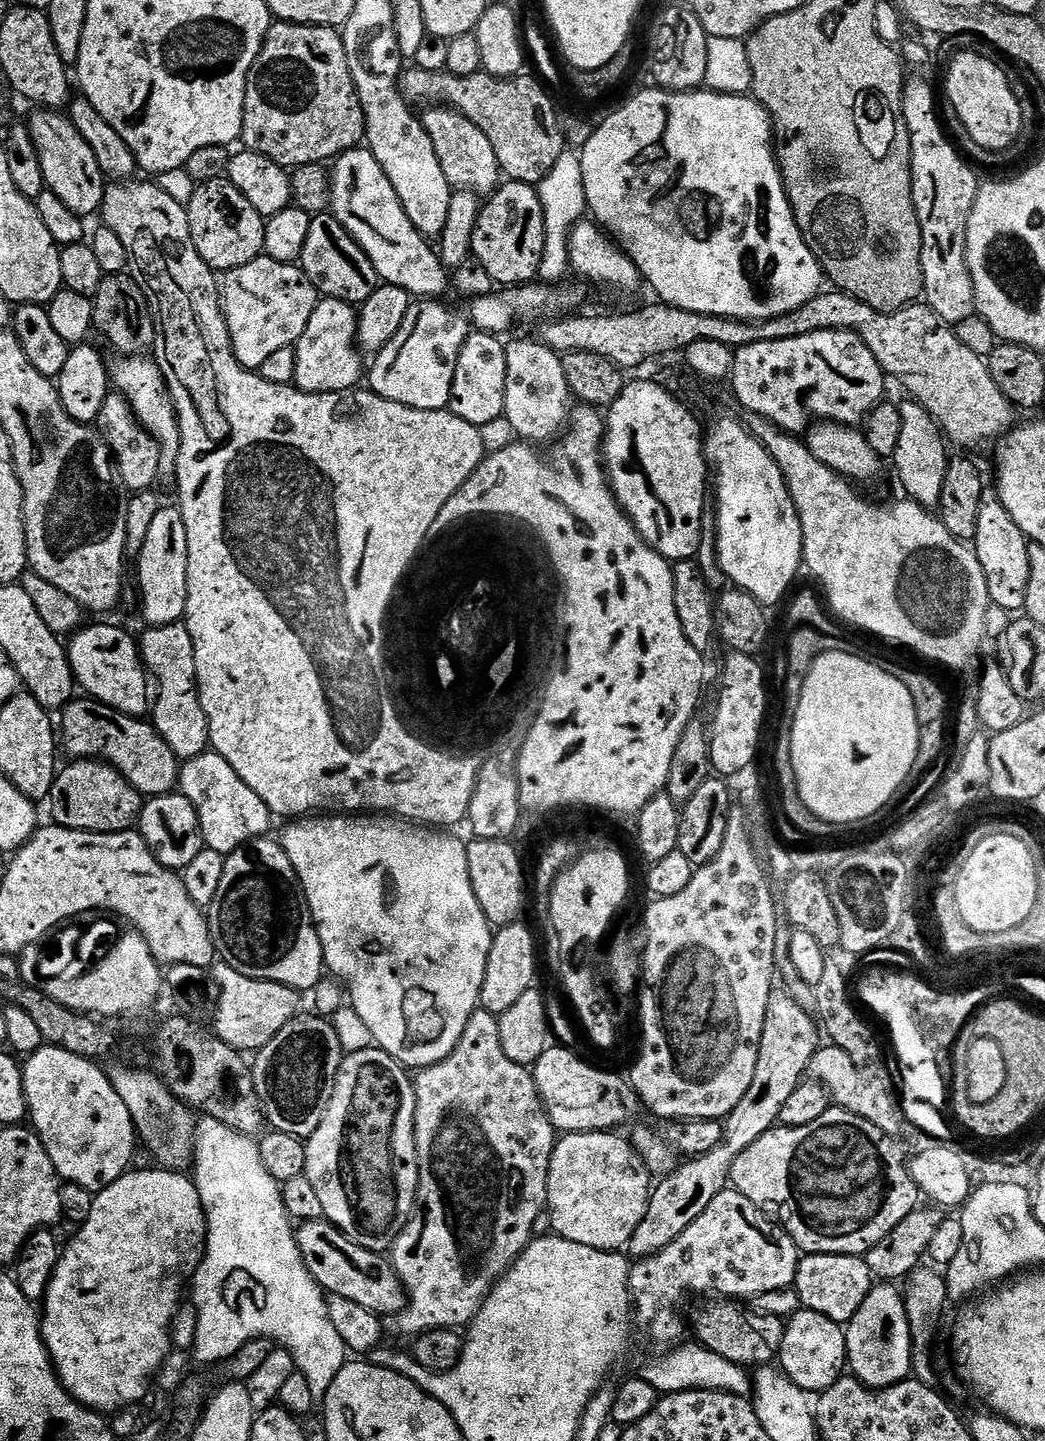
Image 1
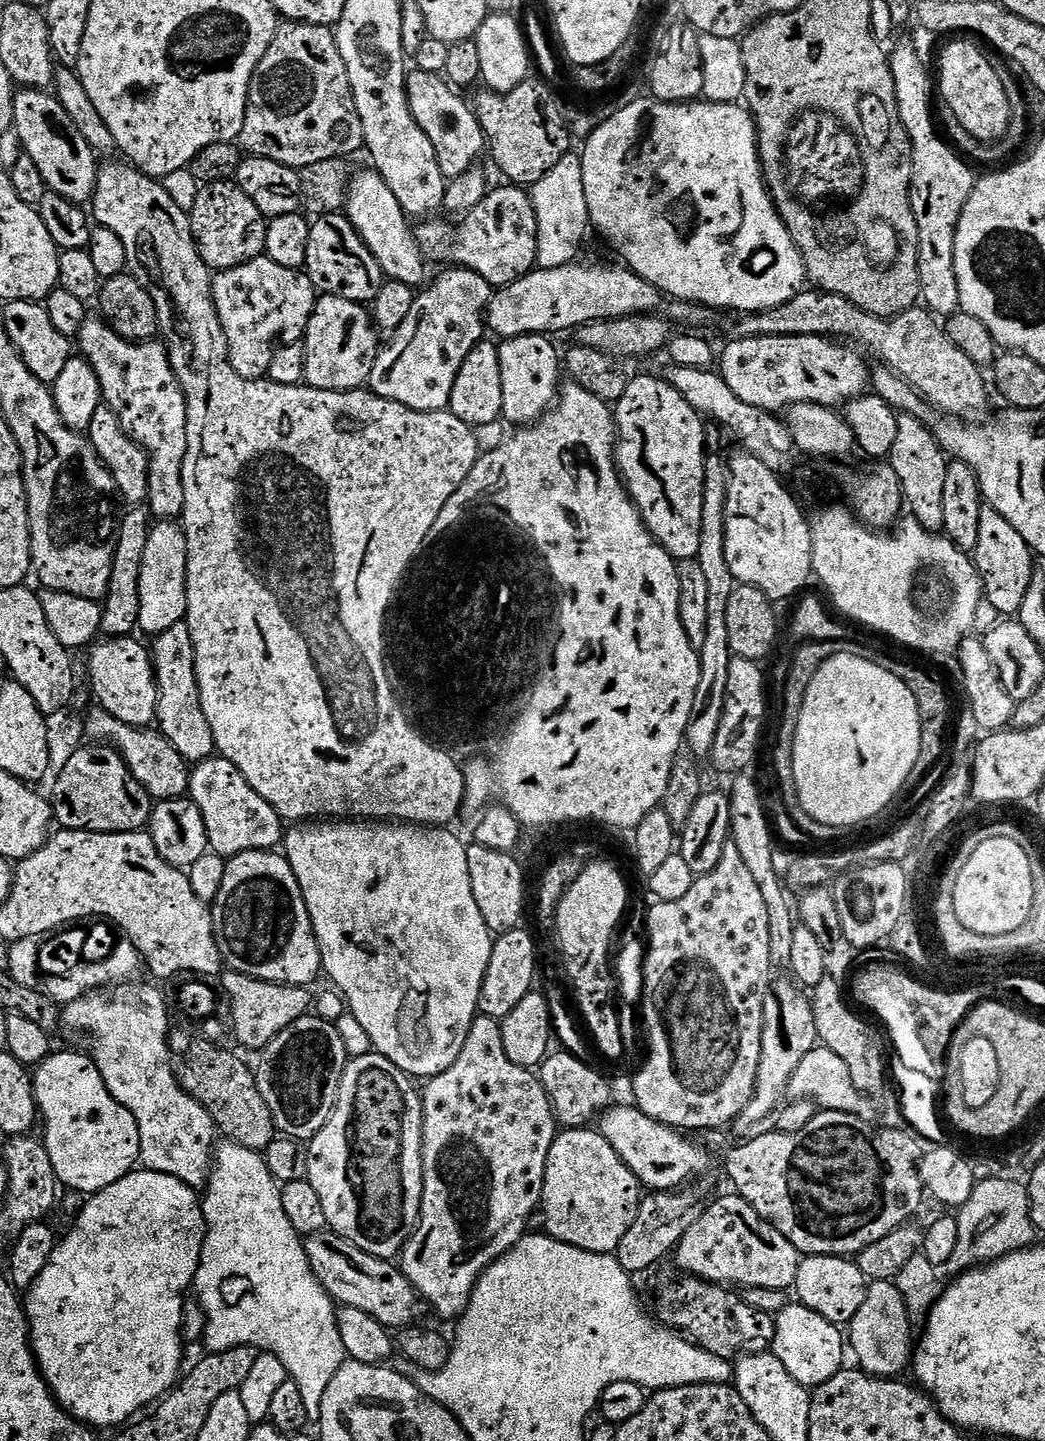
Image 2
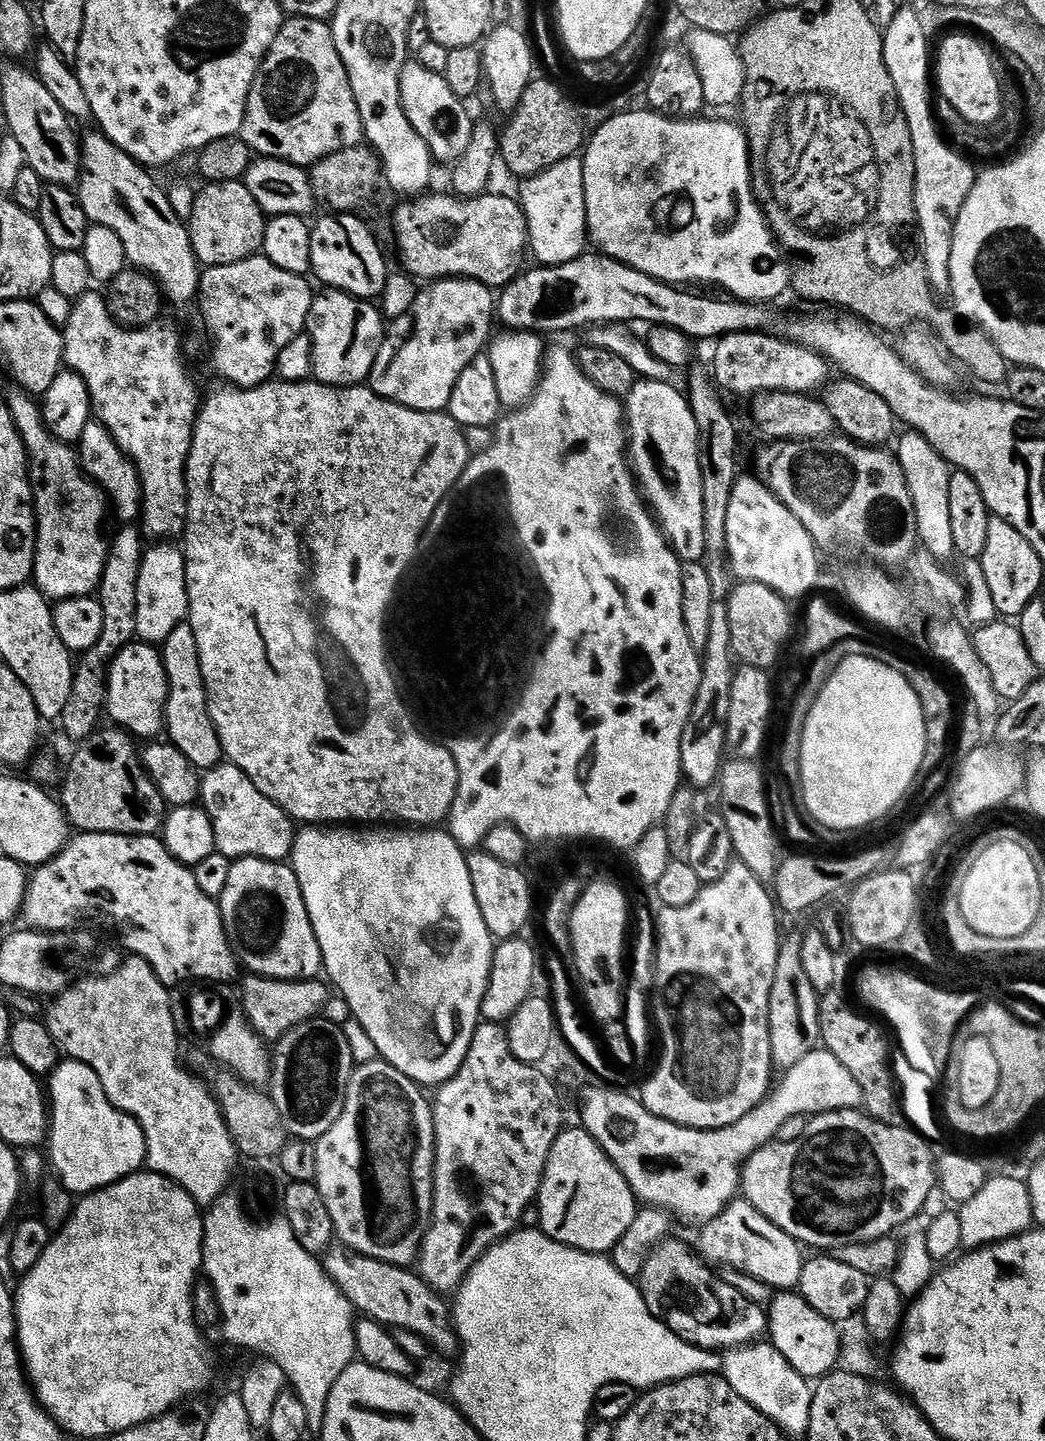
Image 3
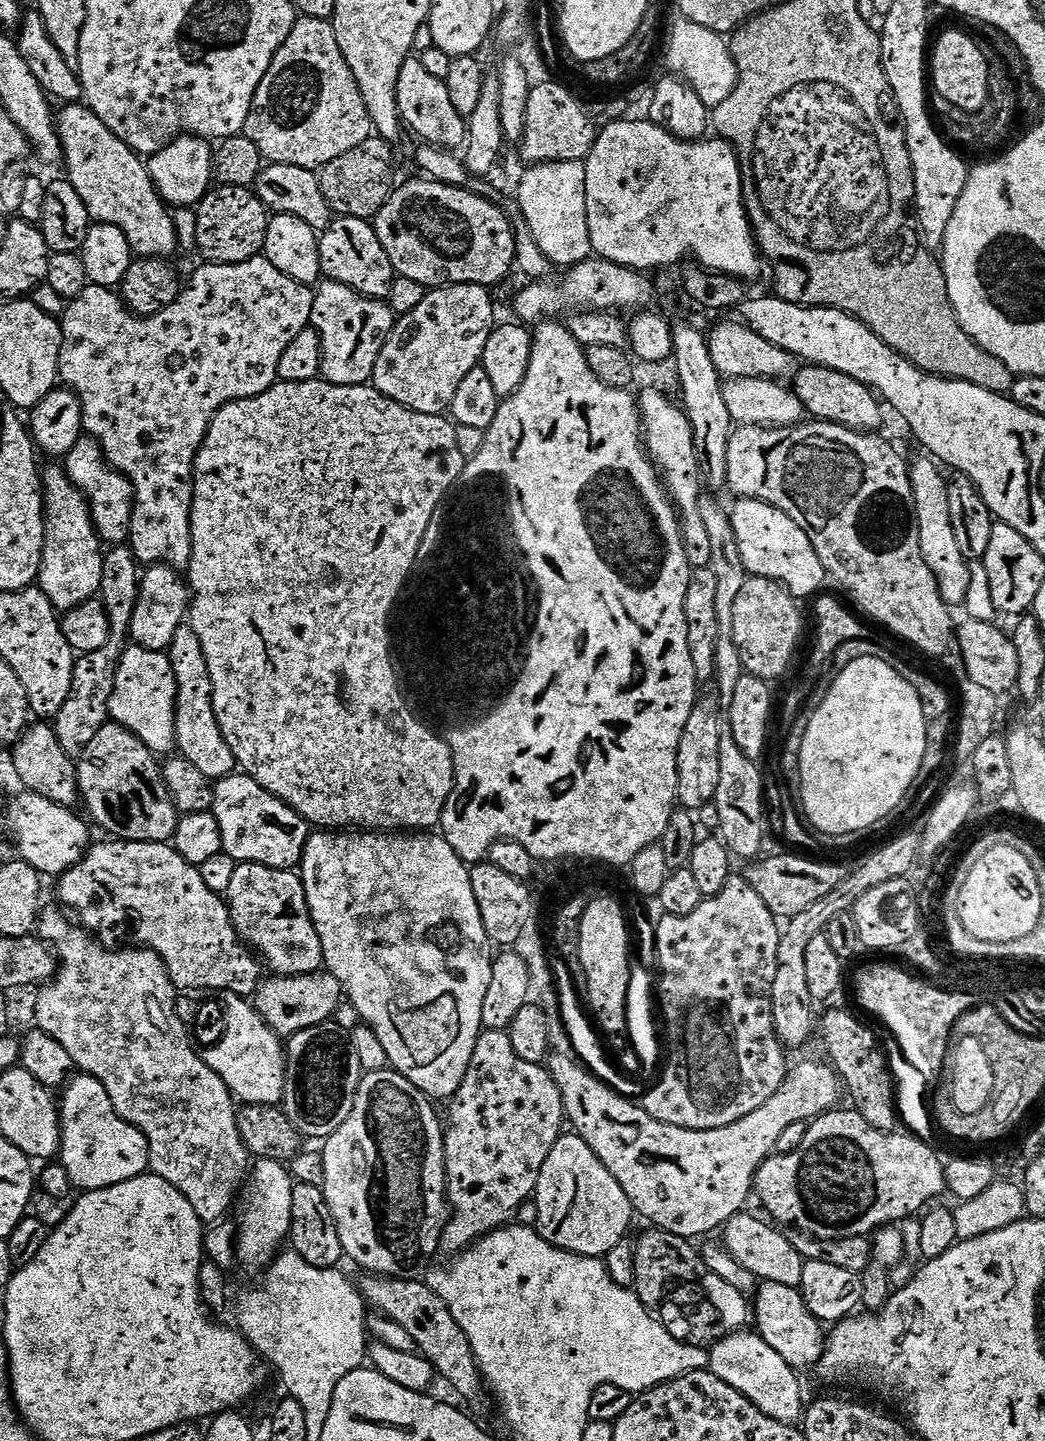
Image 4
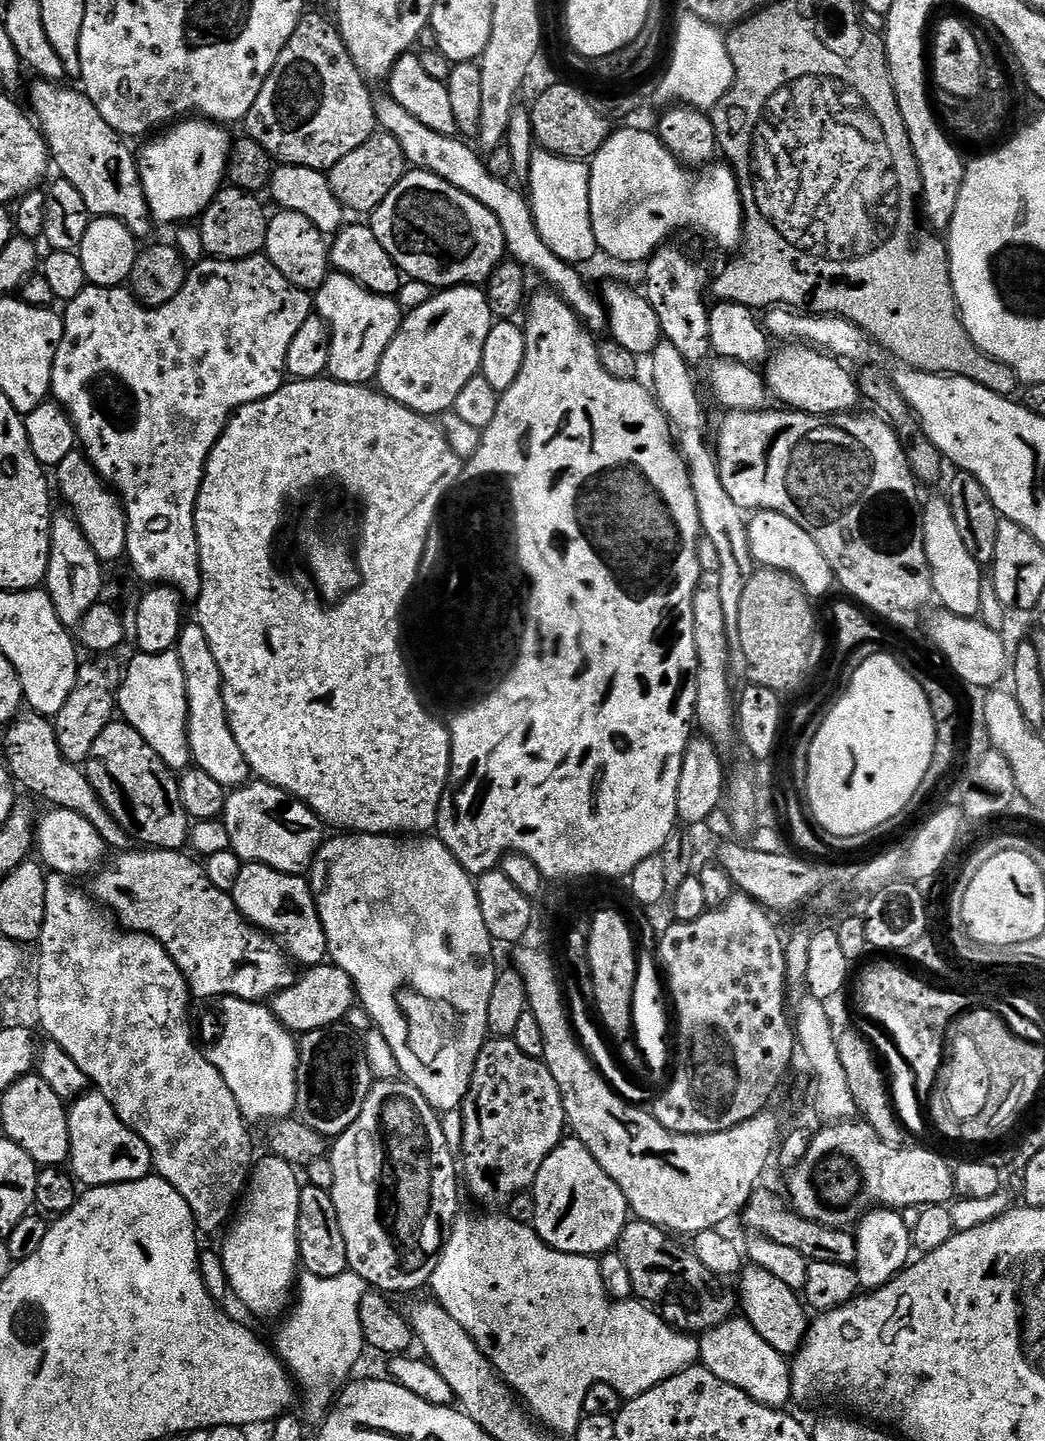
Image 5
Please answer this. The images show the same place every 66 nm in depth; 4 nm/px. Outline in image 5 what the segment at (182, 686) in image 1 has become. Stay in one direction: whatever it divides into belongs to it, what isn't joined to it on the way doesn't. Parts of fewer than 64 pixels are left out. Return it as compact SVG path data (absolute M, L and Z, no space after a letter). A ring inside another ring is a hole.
M195 622L185 623L176 639L174 649L178 654L178 662L182 664L182 674L186 680L186 698L188 699L188 745L192 755L192 764L206 770L214 782L221 784L225 790L239 788L249 783L252 768L246 762L246 754L234 742L234 732L230 730L230 722L226 714L222 672L218 670L218 662L206 642L206 634L202 626Z

